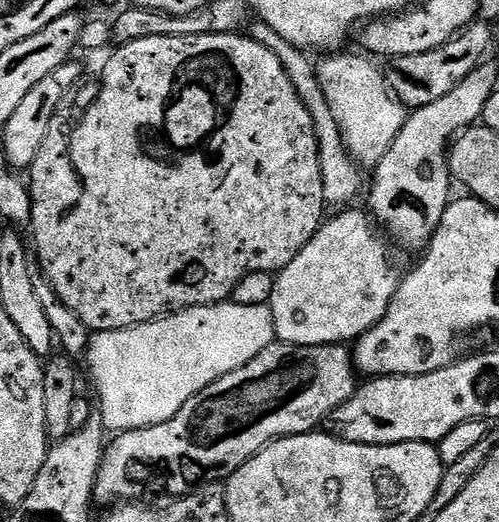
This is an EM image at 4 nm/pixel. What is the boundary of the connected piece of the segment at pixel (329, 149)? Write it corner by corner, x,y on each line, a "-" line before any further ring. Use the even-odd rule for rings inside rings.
251,23
248,35
256,42
260,42
260,46
268,46
268,50
272,50
272,54
276,54
276,58
280,58
280,66
284,66
288,78
292,78
292,86
296,86
296,94
300,94
300,102
304,102
304,106
308,106
308,114
312,114
312,126
316,126
316,146
320,154
320,174
324,178
324,198
327,205
347,205
344,203
352,199
358,192
360,168
351,158
350,151
346,149
344,138
332,118
332,110
320,90
315,61
313,59
310,61
306,57
309,55
303,49
292,46
292,42
284,42
284,38
280,38
280,34
276,34
276,30
272,30
272,26
267,24

